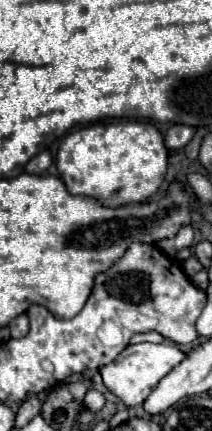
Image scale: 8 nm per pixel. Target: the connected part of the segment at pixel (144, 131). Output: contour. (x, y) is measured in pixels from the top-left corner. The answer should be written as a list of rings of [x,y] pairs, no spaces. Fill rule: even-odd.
[[[147,122],[89,124],[65,136],[55,164],[71,194],[97,198],[105,206],[139,204],[165,180],[167,148],[161,132]]]

